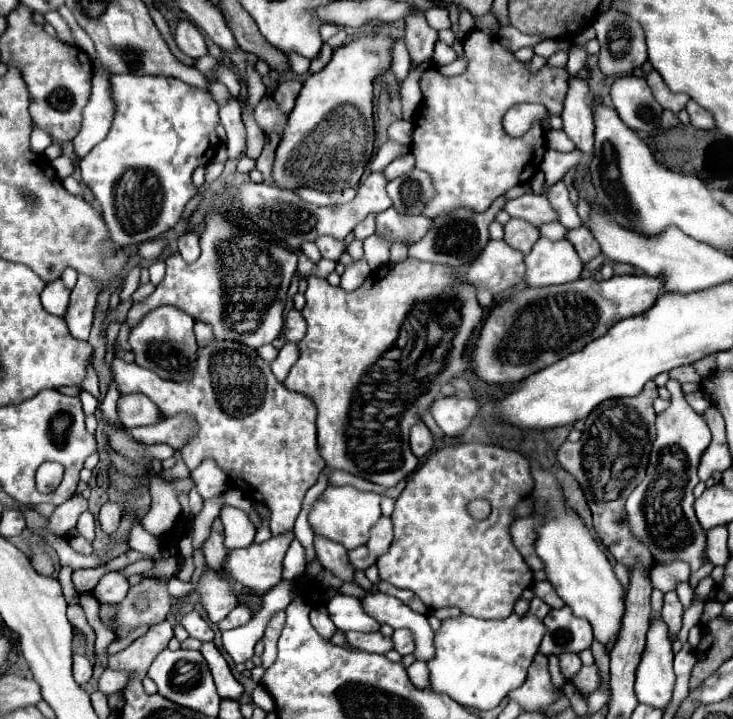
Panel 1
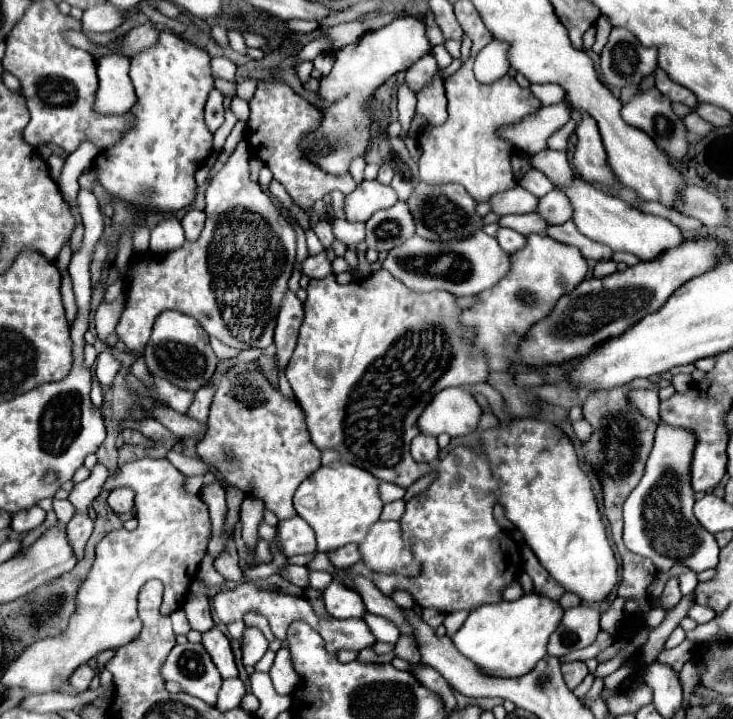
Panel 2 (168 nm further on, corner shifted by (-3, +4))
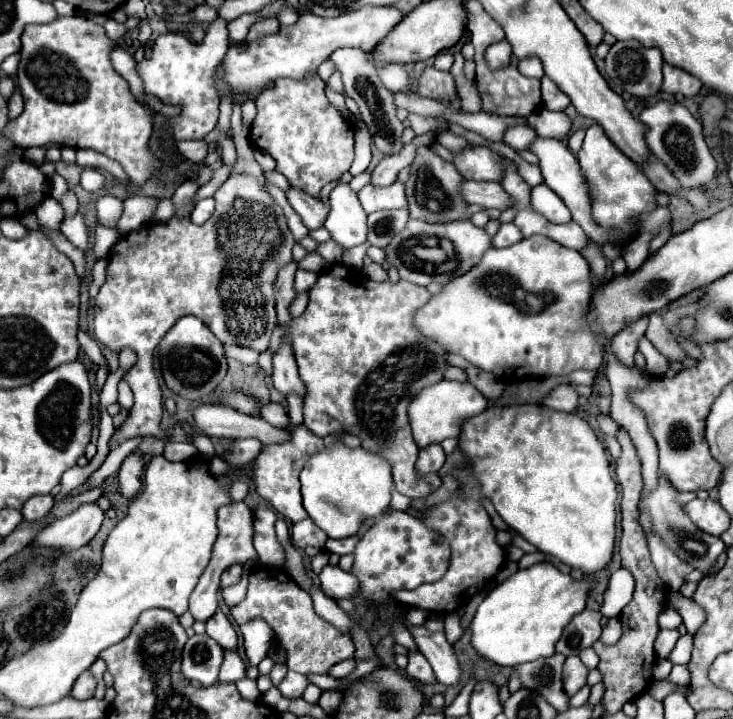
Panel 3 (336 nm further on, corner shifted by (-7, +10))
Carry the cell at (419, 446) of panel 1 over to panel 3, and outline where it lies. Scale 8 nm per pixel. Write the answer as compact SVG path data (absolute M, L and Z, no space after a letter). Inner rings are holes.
M428 444L424 448L420 448L420 454L418 454L418 462L416 462L416 470L420 474L426 474L426 472L438 472L442 468L446 460L446 454L442 450L440 444Z

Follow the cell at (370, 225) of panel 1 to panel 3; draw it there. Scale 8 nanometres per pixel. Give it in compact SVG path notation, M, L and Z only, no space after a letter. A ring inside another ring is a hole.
M338 182L330 192L330 214L324 226L332 240L344 248L366 242L366 212L358 202L358 194L348 184Z

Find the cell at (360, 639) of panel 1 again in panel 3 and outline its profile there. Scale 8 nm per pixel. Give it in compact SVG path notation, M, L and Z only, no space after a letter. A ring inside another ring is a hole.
M272 566L256 568L250 574L246 598L240 604L236 604L230 610L230 614L236 620L236 624L244 624L256 616L264 618L272 626L276 640L286 648L286 652L288 652L286 666L294 672L326 674L330 670L330 666L334 666L346 658L354 658L354 642L352 642L350 634L340 632L336 626L332 626L330 622L320 618L314 612L312 598L308 596L308 592L298 588L298 584L294 580L290 580L286 570L282 570L282 568L272 568Z

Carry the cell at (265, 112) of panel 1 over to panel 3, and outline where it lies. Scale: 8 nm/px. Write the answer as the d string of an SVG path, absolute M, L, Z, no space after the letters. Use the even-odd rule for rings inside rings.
M316 72L308 74L308 78L302 80L290 80L290 78L274 80L272 86L264 88L254 98L254 104L258 108L258 114L250 130L252 144L268 152L272 158L276 158L276 170L288 178L292 188L298 188L316 198L326 182L336 182L344 172L348 172L354 160L354 140L352 140L354 128L328 102L328 98L324 96L324 82Z

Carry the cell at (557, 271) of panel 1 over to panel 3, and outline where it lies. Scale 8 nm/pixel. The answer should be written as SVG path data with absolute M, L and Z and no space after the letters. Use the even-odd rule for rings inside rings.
M538 234L538 236L524 238L522 242L518 242L514 246L508 246L508 248L492 248L492 250L488 250L484 254L484 258L480 260L480 264L476 264L468 274L464 274L460 278L454 278L452 282L444 284L444 290L440 294L432 296L430 302L424 304L416 312L414 322L424 334L430 334L430 338L436 338L448 352L460 354L470 364L474 364L480 370L486 370L486 372L490 372L490 374L494 374L498 378L506 378L508 374L516 374L518 378L528 378L528 376L530 378L548 378L548 376L568 376L574 370L592 370L592 372L596 372L602 366L602 360L604 360L602 358L604 338L596 338L586 326L586 312L588 312L588 304L590 304L590 298L592 298L592 290L594 290L594 286L592 286L592 280L590 280L590 266L584 260L584 256L578 250L564 248L562 244ZM516 288L522 288L524 292L528 292L528 304L516 300L516 294L514 294Z

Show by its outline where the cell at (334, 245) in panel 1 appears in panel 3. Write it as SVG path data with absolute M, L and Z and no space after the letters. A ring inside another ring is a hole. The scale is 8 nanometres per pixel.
M290 188L286 192L286 196L288 196L290 206L300 214L300 218L308 230L316 230L316 228L324 226L324 220L328 216L326 204L322 204L320 200L312 198L312 196L296 190L296 188Z

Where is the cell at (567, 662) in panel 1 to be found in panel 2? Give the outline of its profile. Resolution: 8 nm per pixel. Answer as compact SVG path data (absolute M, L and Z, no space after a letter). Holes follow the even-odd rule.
M564 662L562 664L562 676L564 676L566 686L570 690L574 690L588 676L588 668L584 662Z

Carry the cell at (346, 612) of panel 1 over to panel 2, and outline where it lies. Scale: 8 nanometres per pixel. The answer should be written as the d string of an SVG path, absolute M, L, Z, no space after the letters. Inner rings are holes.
M332 580L326 590L322 592L322 598L326 602L326 610L334 618L362 618L366 612L366 606L362 604L362 598L358 592L346 588L342 582Z

